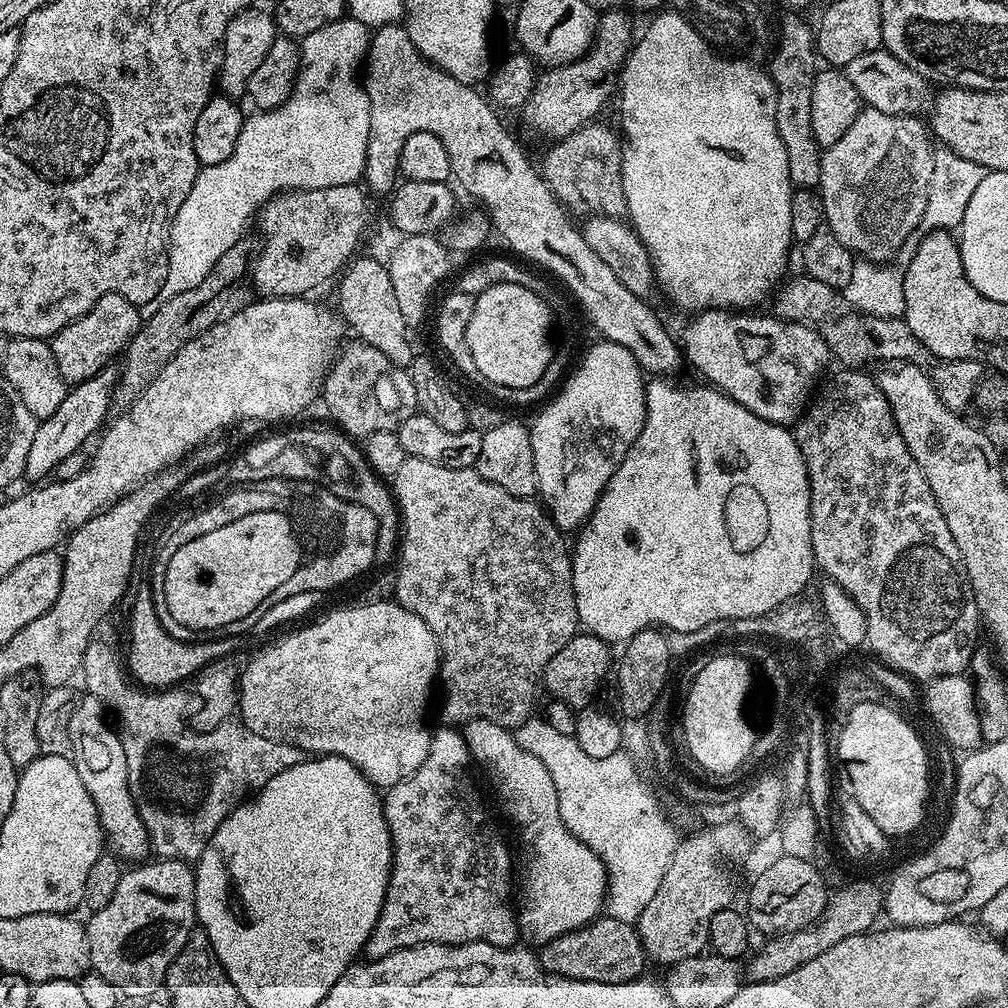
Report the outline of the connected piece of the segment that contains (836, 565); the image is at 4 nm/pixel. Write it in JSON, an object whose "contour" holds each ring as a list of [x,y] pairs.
{"contour":[[[840,370],[840,373],[825,386],[819,389],[818,395],[808,404],[806,411],[794,425],[794,435],[804,455],[806,470],[810,478],[810,510],[812,511],[812,559],[822,571],[833,576],[839,587],[847,592],[856,605],[864,611],[868,622],[867,647],[872,647],[877,657],[889,668],[903,673],[913,681],[927,682],[938,676],[959,676],[967,673],[972,666],[972,656],[978,651],[976,639],[982,636],[982,621],[972,587],[968,581],[968,571],[962,562],[962,554],[958,550],[958,542],[954,542],[954,534],[950,534],[950,526],[946,526],[946,518],[942,518],[942,510],[930,490],[930,482],[926,482],[926,474],[918,466],[914,454],[906,446],[898,426],[894,422],[894,414],[890,410],[890,402],[886,394],[882,394],[879,383],[867,376],[864,370]]]}

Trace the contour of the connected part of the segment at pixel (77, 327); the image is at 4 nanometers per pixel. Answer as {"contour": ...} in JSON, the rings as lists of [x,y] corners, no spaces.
{"contour":[[[102,294],[102,298],[98,298],[98,302],[94,302],[86,314],[82,314],[82,318],[70,322],[61,332],[51,337],[54,362],[58,362],[58,374],[62,374],[65,384],[81,384],[109,367],[127,348],[141,323],[137,305],[122,298],[122,294]]]}

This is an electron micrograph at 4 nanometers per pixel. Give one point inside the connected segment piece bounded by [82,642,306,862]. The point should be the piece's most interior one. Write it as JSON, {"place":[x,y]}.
{"place":[184,782]}

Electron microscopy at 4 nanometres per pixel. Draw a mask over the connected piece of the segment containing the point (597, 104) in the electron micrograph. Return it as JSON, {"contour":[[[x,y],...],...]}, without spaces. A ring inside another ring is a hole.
{"contour":[[[608,10],[599,17],[596,28],[596,39],[591,48],[580,59],[569,64],[557,64],[539,73],[534,90],[530,98],[524,103],[522,115],[524,120],[540,136],[545,136],[548,142],[565,140],[570,134],[577,132],[586,124],[591,124],[603,108],[608,99],[613,99],[620,83],[620,73],[624,63],[628,60],[628,53],[632,51],[634,39],[632,37],[632,16],[624,10]]]}

